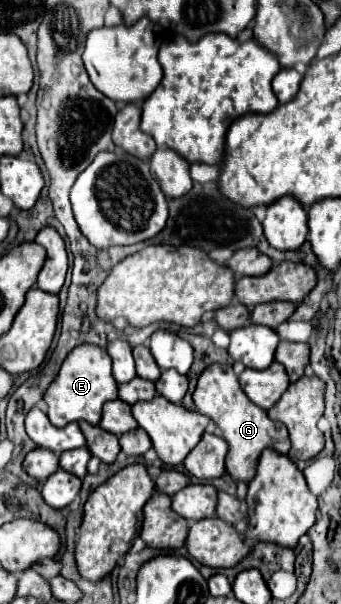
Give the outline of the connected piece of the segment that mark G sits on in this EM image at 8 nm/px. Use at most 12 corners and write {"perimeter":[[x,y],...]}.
{"perimeter":[[211,366],[197,412],[227,440],[227,474],[253,478],[263,448],[287,454],[287,428],[249,402],[231,366]]}

